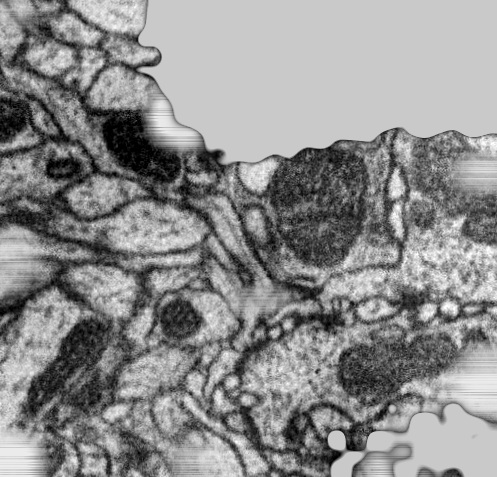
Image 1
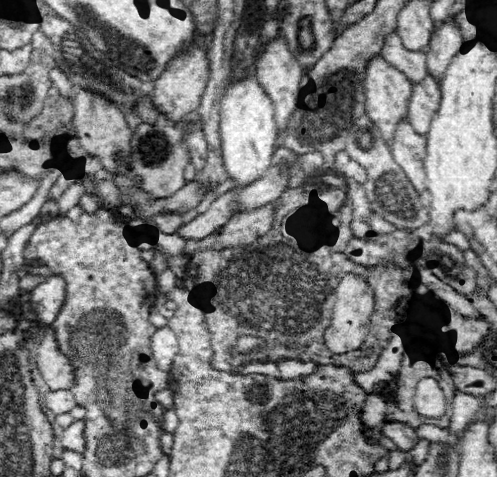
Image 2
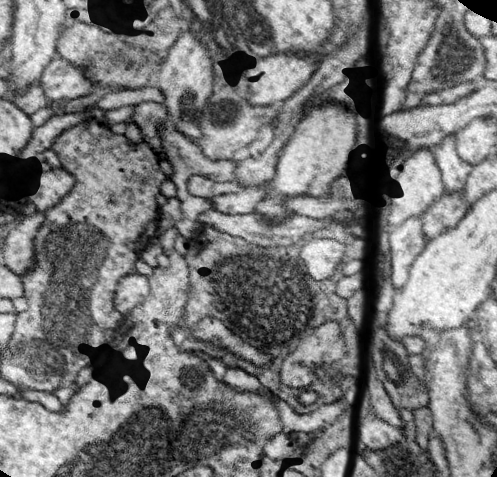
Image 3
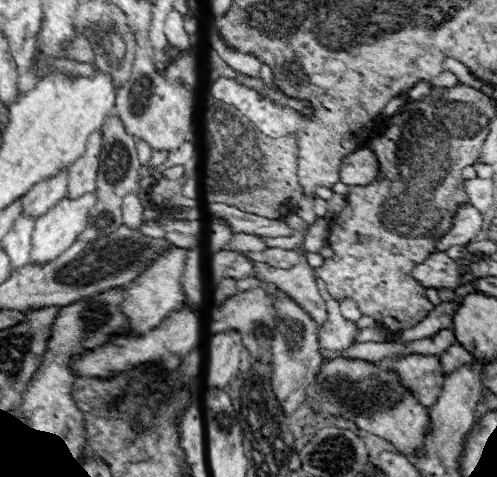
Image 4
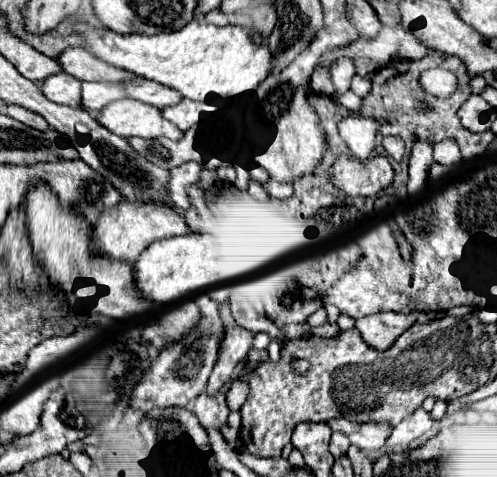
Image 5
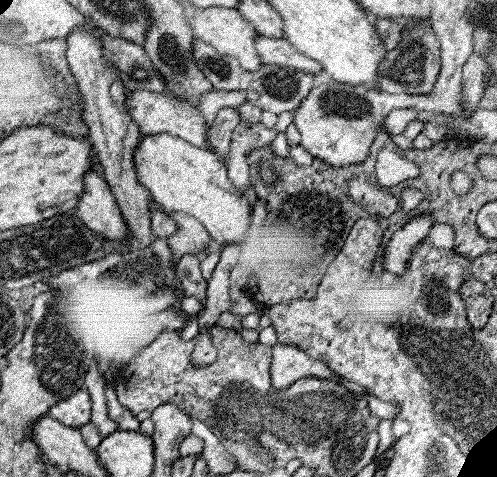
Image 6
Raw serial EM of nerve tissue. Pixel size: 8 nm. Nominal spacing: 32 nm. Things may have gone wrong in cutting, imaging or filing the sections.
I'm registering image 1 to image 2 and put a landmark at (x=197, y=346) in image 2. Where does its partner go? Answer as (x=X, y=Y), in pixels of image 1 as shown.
(x=376, y=276)

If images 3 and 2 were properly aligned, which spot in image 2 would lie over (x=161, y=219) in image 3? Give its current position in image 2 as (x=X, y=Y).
(x=153, y=270)

